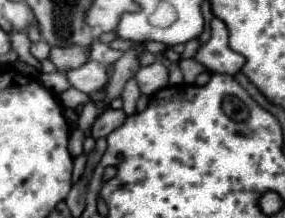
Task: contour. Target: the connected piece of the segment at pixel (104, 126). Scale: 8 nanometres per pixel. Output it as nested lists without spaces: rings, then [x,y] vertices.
[[[107,107],[93,123],[91,127],[91,137],[99,139],[99,137],[107,137],[113,129],[117,129],[123,121],[127,119],[127,115],[121,109],[111,109]]]

